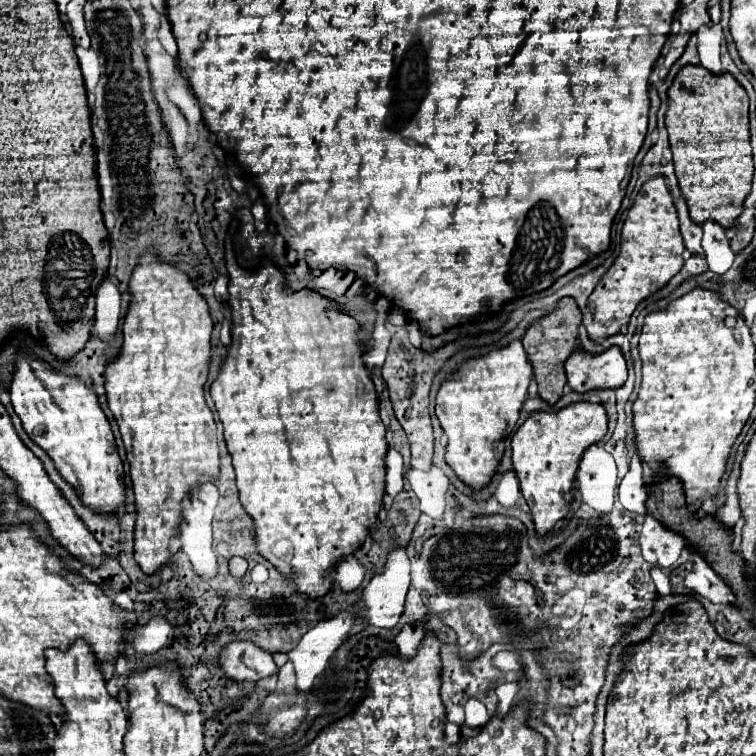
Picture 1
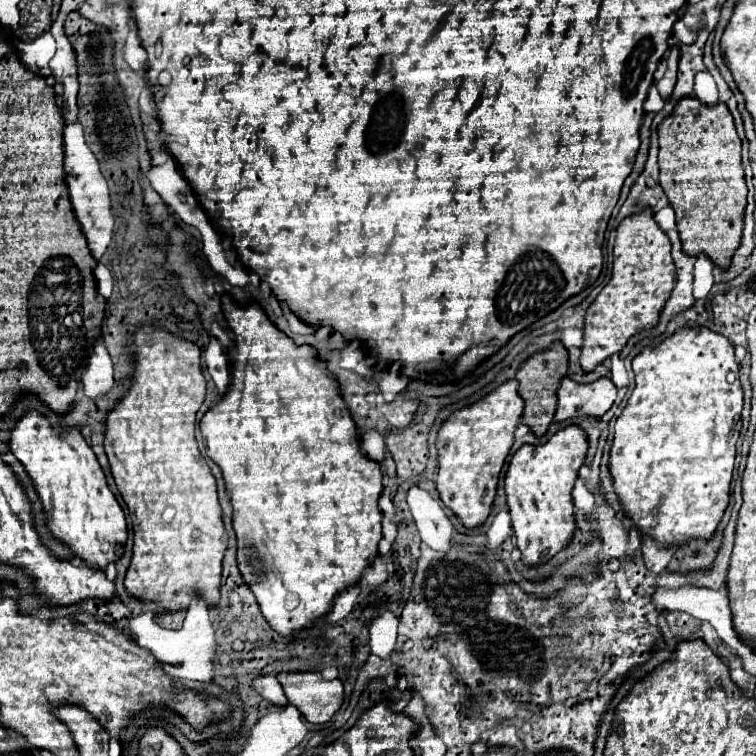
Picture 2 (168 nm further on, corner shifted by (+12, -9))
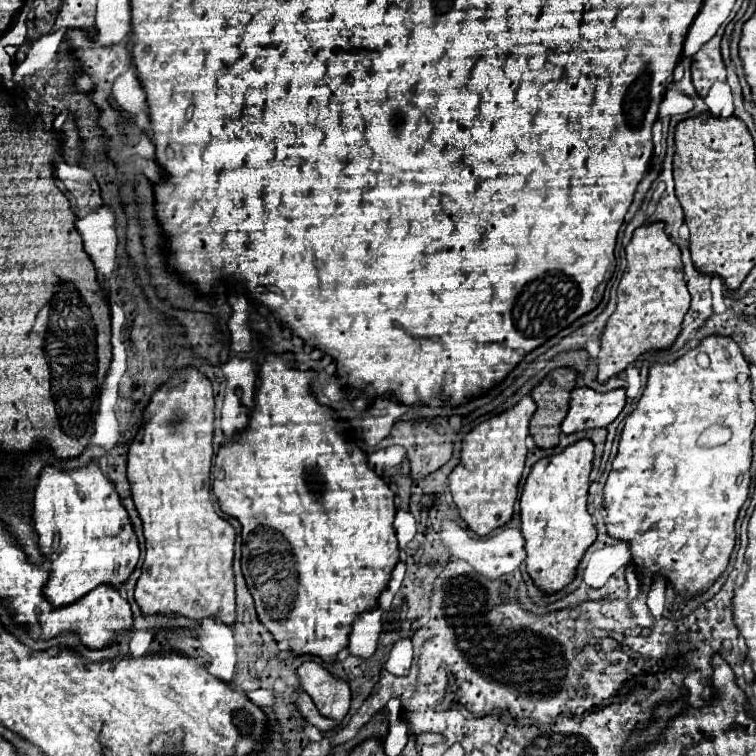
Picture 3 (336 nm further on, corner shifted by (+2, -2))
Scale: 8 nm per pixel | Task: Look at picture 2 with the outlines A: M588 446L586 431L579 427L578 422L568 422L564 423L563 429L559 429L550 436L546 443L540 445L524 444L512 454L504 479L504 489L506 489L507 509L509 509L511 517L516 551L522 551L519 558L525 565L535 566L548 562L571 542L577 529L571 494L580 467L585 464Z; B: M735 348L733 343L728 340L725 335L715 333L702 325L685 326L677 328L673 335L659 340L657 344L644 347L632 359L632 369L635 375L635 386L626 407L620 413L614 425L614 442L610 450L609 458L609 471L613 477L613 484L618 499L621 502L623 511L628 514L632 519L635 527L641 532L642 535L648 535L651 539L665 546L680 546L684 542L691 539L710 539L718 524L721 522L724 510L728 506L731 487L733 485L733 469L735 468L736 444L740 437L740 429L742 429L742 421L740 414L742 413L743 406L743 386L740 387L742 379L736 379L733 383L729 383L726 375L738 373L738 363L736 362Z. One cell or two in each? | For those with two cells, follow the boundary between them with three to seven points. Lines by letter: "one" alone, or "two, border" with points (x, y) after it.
A: one
B: one

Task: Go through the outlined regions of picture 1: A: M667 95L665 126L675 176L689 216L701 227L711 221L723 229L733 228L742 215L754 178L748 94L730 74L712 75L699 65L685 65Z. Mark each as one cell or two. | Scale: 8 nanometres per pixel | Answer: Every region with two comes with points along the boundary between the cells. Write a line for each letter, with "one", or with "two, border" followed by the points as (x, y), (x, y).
A: one

